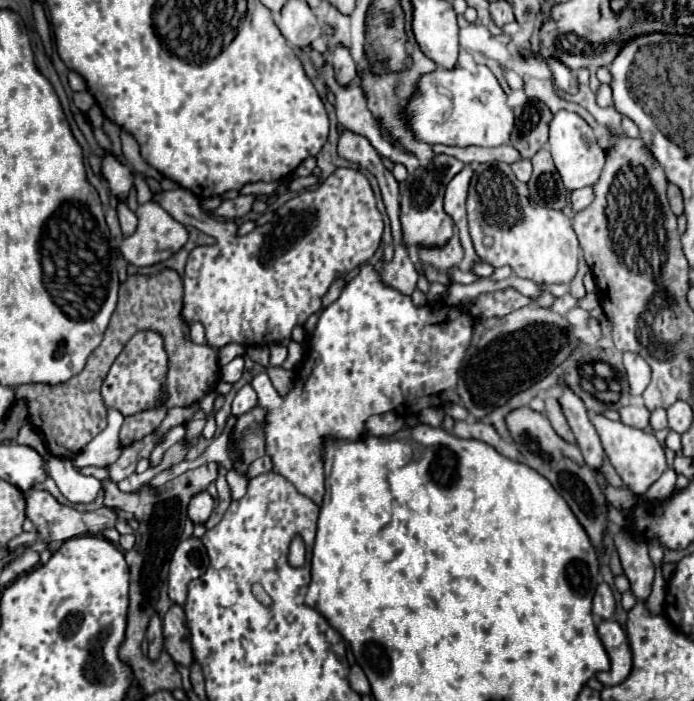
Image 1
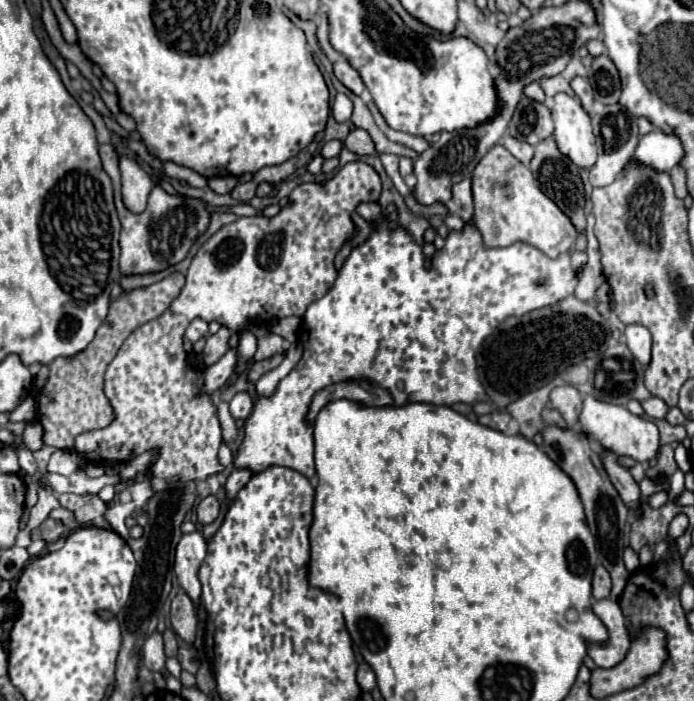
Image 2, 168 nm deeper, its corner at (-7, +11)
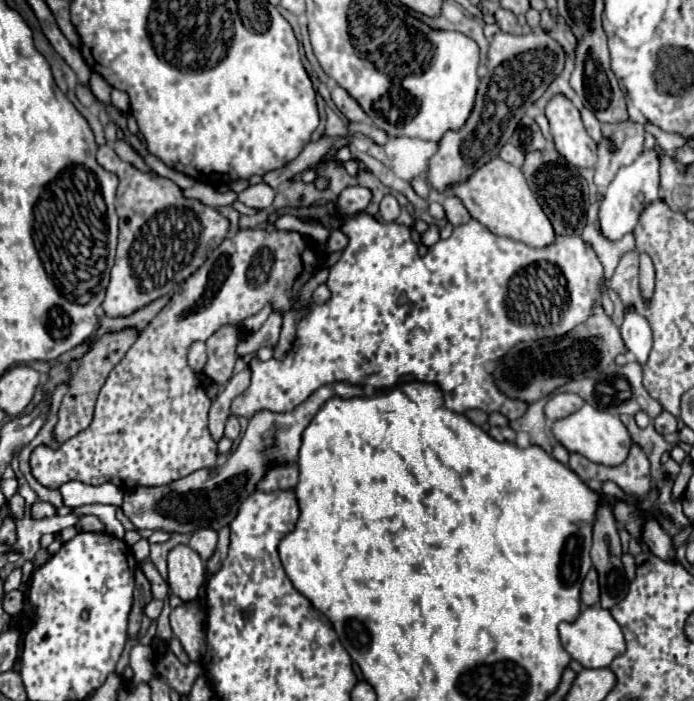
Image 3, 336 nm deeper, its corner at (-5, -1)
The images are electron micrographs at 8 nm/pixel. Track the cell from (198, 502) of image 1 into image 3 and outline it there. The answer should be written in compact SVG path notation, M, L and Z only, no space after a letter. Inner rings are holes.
M199 528L197 532L193 532L189 546L201 556L203 562L207 562L217 546L217 532L213 532L213 528Z

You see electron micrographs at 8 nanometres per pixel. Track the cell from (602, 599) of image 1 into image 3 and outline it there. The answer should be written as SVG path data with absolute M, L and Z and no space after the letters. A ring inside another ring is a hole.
M591 568L587 578L583 580L583 588L581 588L581 602L585 606L595 606L599 604L599 582L597 582L597 572Z

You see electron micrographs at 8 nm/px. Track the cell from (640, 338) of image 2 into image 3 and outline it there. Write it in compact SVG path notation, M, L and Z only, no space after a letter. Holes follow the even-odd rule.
M627 312L625 320L621 324L621 338L625 342L625 348L629 354L635 356L635 362L641 366L647 362L651 352L651 328L643 316L637 312Z

